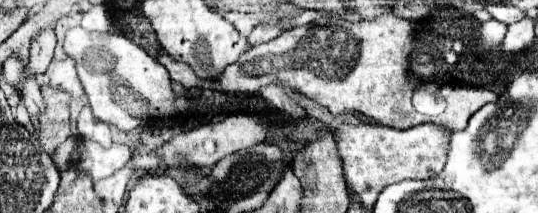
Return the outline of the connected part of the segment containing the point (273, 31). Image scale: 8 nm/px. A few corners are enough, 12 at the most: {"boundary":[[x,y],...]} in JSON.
{"boundary":[[280,21],[258,25],[248,35],[248,43],[262,45],[280,33]]}

